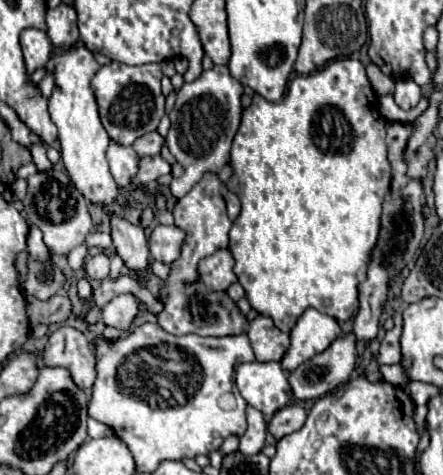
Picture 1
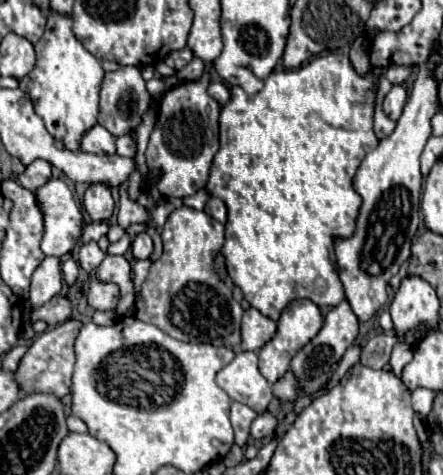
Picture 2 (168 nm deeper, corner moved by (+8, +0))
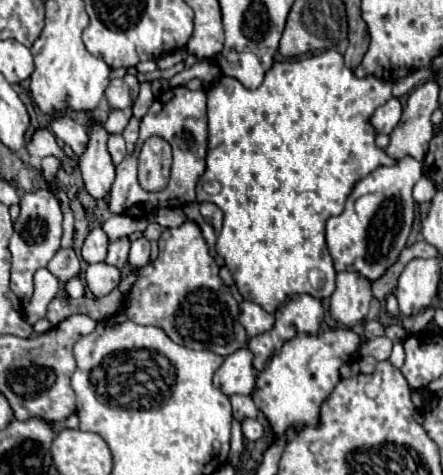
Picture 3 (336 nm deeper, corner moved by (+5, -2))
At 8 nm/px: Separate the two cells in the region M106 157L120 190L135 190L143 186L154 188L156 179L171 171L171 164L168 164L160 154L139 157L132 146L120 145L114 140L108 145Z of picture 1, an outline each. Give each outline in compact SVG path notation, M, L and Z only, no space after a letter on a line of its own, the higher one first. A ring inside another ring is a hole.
M111 140L108 145L106 157L109 169L120 190L124 188L129 190L137 189L138 186L131 179L137 172L139 155L132 149L132 146L120 145L120 143Z
M160 154L155 156L139 157L139 164L132 181L138 187L156 187L156 179L161 175L165 176L170 173L171 164L161 157Z

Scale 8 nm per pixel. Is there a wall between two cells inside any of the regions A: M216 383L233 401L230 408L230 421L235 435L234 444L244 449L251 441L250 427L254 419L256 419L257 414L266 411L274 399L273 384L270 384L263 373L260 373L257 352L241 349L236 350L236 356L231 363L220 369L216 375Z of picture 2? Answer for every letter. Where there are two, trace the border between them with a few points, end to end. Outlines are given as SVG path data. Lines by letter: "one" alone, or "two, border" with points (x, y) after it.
A: two, border (233, 402), (237, 401), (247, 404), (257, 413)

